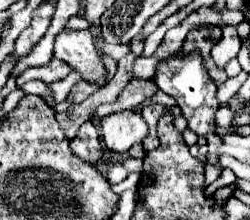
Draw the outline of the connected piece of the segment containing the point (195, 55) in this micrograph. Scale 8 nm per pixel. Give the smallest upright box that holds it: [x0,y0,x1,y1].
[154,50,220,138]

